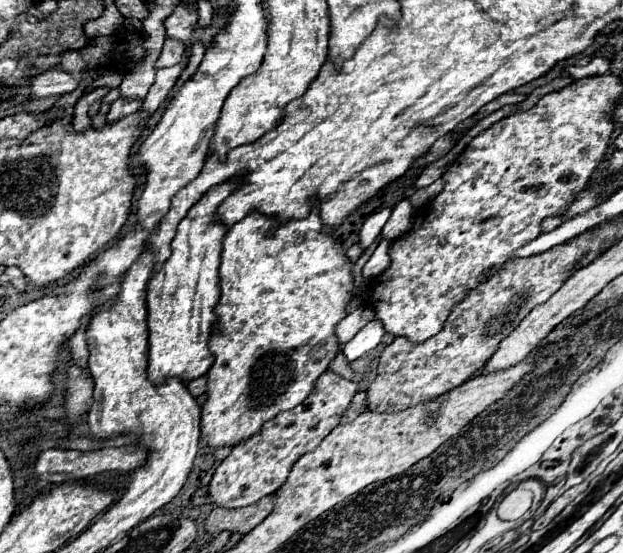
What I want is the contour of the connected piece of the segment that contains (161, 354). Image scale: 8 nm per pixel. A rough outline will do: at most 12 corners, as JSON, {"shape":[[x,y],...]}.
{"shape":[[211,187],[147,283],[149,367],[161,385],[203,377],[225,223]]}

